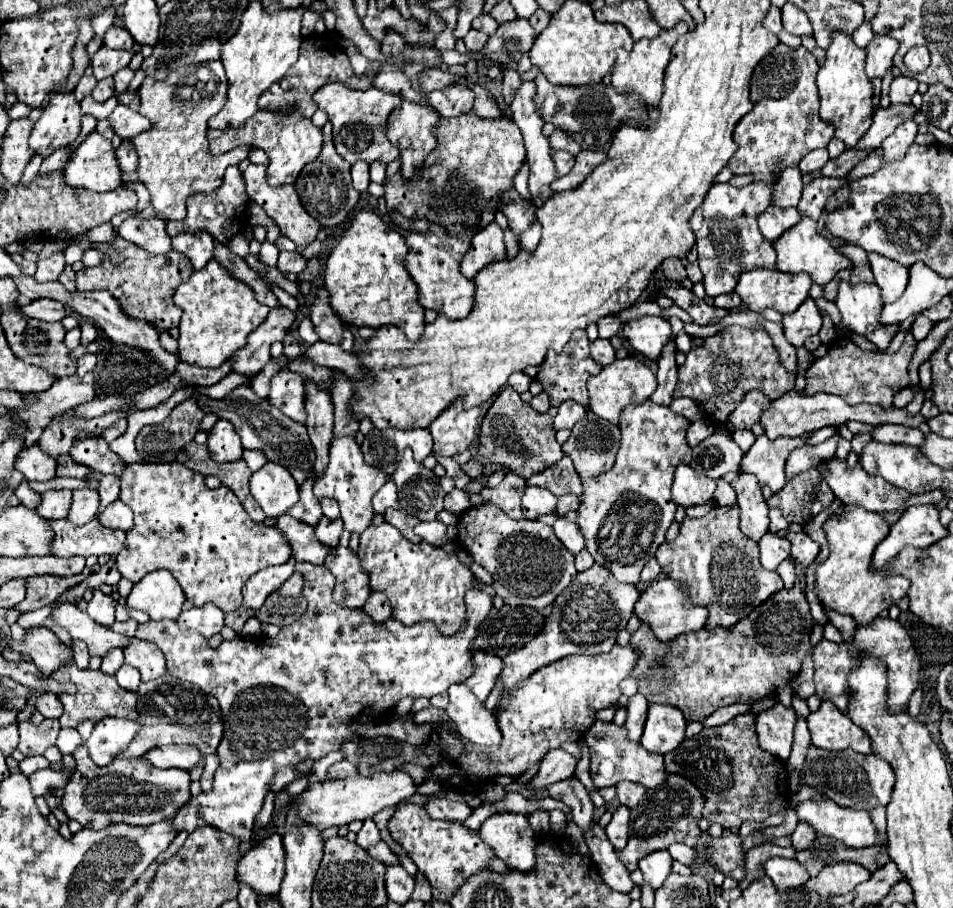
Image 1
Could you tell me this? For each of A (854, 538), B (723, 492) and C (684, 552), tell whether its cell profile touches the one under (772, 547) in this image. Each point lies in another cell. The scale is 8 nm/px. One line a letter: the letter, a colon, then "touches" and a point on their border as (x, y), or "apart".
A: apart
B: apart
C: touches (760, 560)

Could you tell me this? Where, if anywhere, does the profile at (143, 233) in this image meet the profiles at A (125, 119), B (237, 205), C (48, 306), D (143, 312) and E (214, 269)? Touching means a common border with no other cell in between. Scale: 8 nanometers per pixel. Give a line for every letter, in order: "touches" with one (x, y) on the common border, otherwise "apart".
A: apart
B: touches (166, 230)
C: apart
D: touches (142, 247)
E: apart

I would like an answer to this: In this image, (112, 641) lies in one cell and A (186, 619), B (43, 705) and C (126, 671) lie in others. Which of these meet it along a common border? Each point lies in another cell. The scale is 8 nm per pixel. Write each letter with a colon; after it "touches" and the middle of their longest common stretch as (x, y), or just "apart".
A: apart
B: apart
C: apart

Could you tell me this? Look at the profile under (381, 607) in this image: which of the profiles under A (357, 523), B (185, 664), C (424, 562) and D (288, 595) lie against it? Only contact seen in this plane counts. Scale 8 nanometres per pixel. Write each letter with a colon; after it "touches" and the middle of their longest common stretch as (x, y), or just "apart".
A: apart
B: touches (372, 620)
C: touches (388, 599)
D: apart

